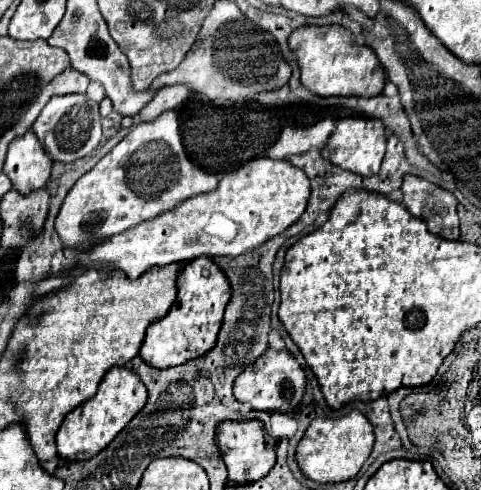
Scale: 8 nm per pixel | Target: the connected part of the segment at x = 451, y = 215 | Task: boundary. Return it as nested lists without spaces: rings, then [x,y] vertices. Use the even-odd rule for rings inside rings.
[[[406,176],[402,184],[404,206],[428,224],[428,230],[436,236],[458,240],[460,220],[456,212],[456,198],[452,192],[436,186],[418,176]]]

